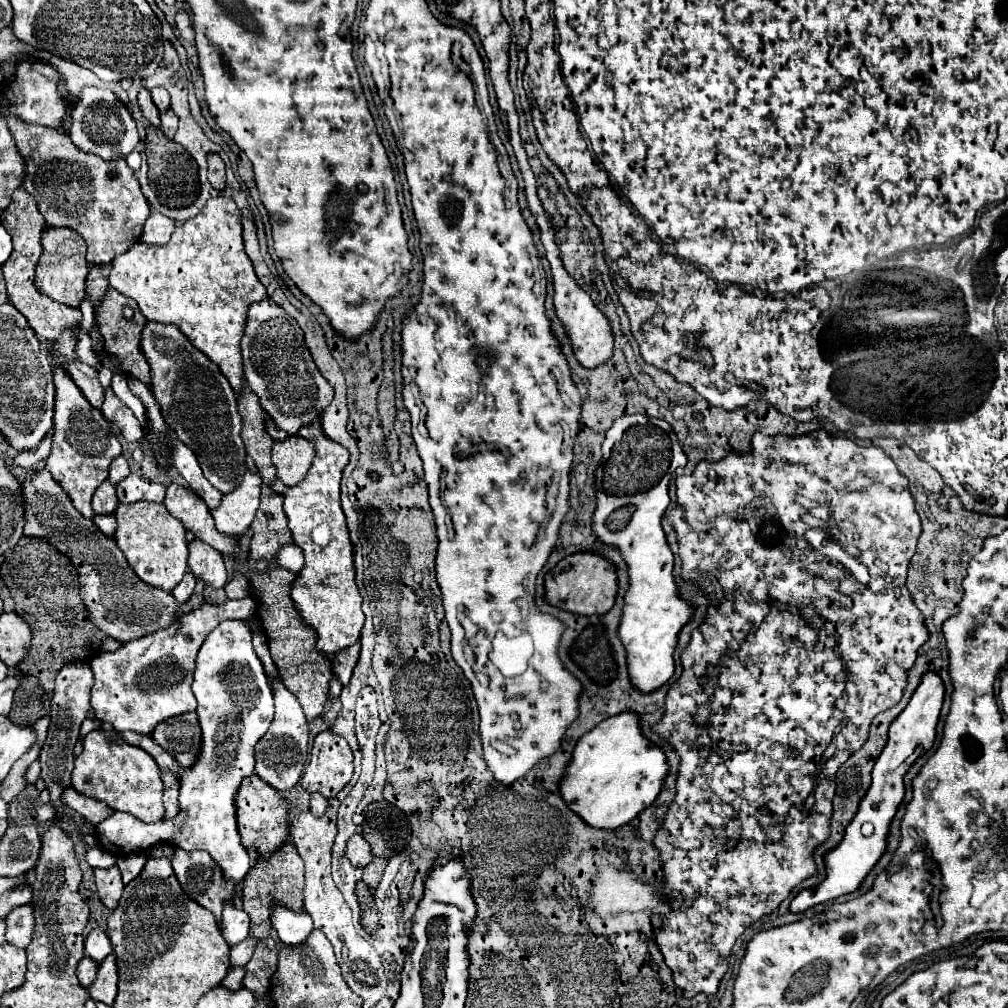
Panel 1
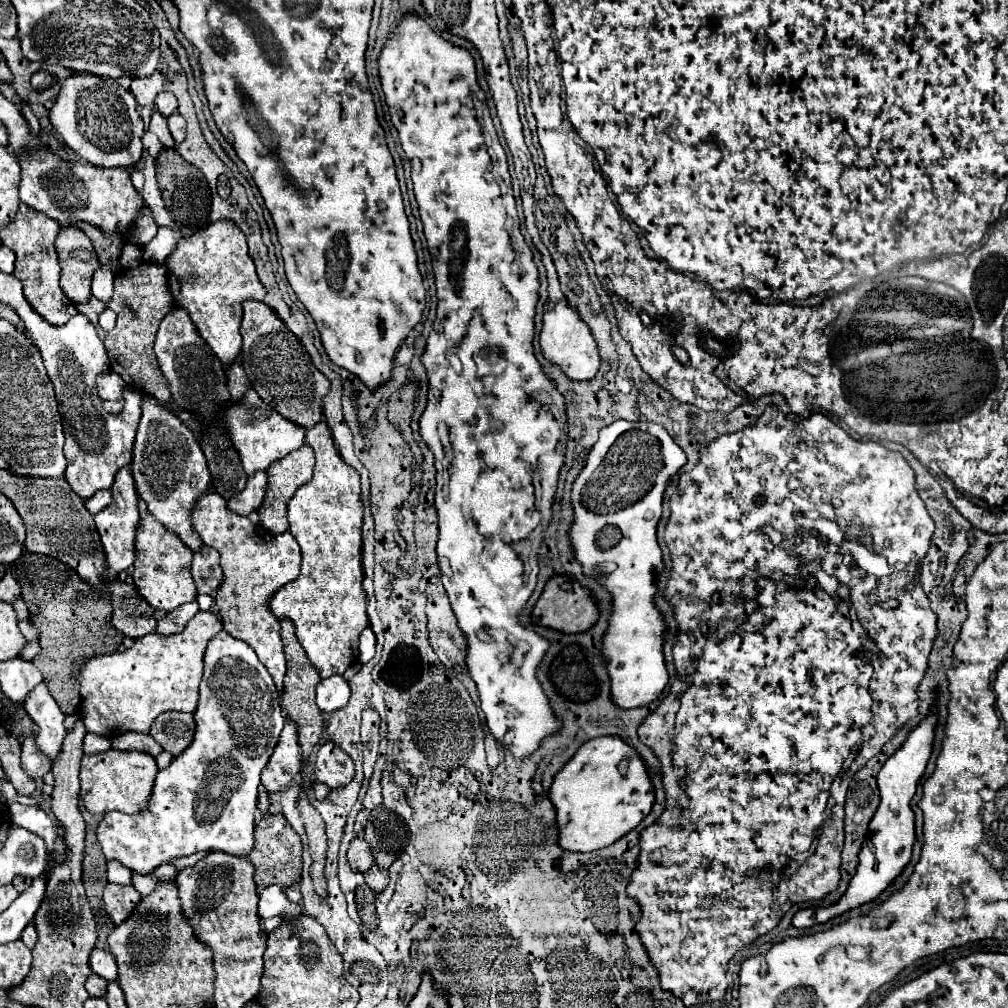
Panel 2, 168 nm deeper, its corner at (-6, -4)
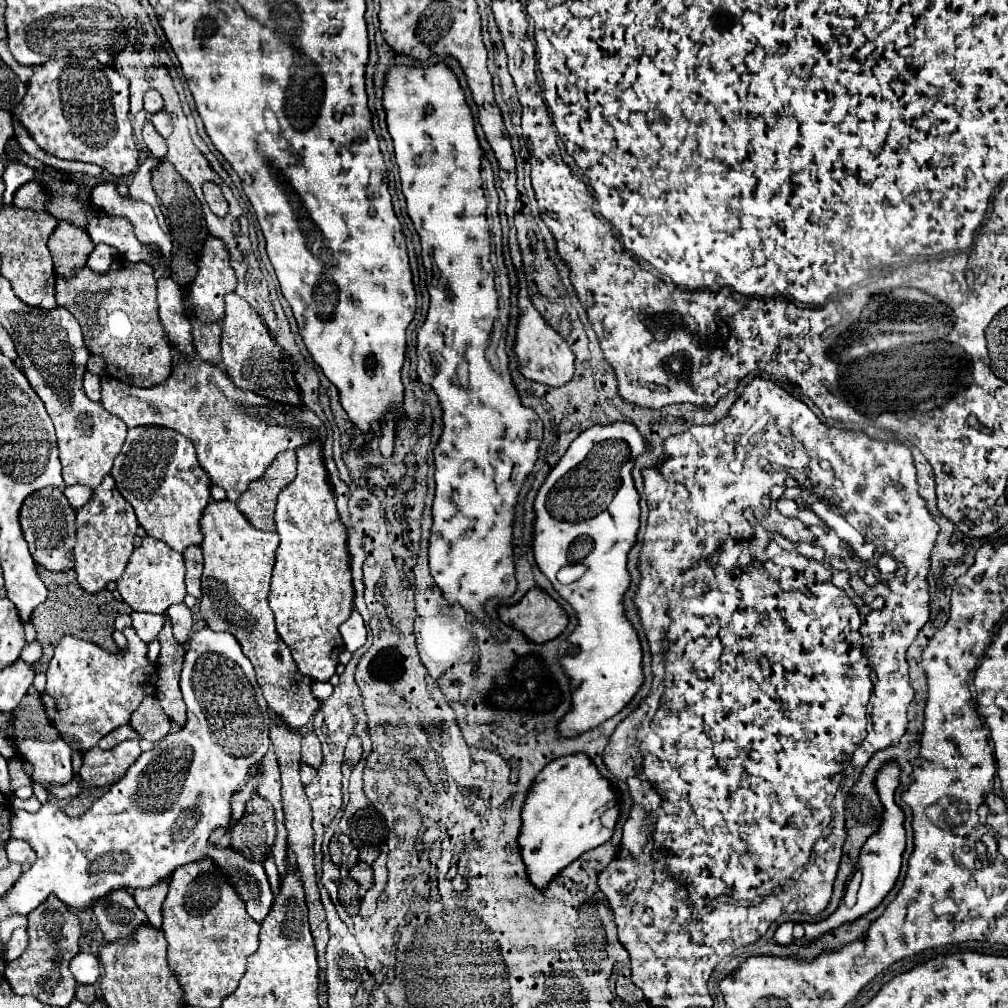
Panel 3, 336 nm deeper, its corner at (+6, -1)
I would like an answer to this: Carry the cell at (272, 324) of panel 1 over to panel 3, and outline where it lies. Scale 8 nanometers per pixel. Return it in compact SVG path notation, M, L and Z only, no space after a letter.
M227 293L225 297L225 319L223 319L223 337L221 337L221 353L223 353L223 367L231 381L257 395L263 395L271 401L285 403L285 405L301 405L301 389L295 381L297 363L291 355L275 343L269 335L263 317L237 293Z

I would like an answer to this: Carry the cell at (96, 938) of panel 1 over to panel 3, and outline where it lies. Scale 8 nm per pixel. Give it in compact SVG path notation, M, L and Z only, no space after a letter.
M77 953L71 961L71 973L77 979L77 983L93 985L101 975L99 959L91 953Z

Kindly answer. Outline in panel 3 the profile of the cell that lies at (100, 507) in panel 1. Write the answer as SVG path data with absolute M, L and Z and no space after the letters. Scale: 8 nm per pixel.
M75 485L75 487L67 487L63 493L69 499L69 503L71 503L73 509L81 509L91 499L93 489L87 487L87 485Z

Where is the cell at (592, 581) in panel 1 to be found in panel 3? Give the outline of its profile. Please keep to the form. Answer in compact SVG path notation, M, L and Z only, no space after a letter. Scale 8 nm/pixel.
M539 587L527 591L517 605L499 607L499 617L531 637L531 641L551 641L569 623L565 609Z

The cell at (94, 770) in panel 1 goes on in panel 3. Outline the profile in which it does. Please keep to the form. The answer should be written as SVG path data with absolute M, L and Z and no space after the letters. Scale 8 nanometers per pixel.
M123 741L109 751L93 747L85 751L77 777L87 789L113 785L121 781L121 777L139 759L139 755L141 755L139 741Z

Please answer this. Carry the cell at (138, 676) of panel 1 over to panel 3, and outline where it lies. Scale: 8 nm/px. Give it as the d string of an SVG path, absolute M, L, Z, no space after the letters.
M127 627L123 631L123 635L127 637L127 645L119 653L109 653L89 641L81 641L75 637L63 637L59 641L59 645L55 647L55 655L49 663L47 685L41 695L45 713L51 719L51 723L59 729L61 735L69 735L79 741L81 751L95 747L99 743L99 739L105 737L107 733L111 733L113 729L117 729L121 725L129 725L129 717L139 707L139 703L147 695L157 693L157 677L159 677L157 663L151 663L147 657L147 643L139 641L133 627Z

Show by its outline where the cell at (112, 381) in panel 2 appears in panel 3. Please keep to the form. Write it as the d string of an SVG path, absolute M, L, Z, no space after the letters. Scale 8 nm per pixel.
M85 373L85 393L91 401L99 402L101 399L101 377L95 373Z

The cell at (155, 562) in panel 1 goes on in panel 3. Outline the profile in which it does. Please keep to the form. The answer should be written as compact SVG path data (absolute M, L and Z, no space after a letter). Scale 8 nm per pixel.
M143 537L141 545L133 551L125 573L117 581L117 591L121 593L123 601L133 611L147 611L147 613L165 613L171 605L181 603L187 595L185 591L185 563L183 555L173 551L163 541L153 537Z

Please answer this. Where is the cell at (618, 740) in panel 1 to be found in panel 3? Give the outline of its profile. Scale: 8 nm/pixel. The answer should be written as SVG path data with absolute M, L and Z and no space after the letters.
M573 753L551 761L537 775L521 813L523 827L519 847L527 865L529 881L543 889L579 855L609 841L613 831L603 827L599 821L609 807L617 807L617 793L611 781L597 771L589 755Z

